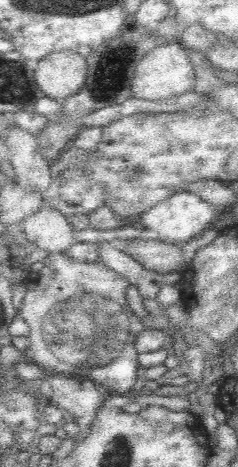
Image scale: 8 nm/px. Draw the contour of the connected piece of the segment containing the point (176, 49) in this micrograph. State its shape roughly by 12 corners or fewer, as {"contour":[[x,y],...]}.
{"contour":[[165,42],[137,64],[131,94],[167,102],[195,90],[189,50]]}

